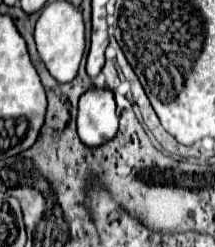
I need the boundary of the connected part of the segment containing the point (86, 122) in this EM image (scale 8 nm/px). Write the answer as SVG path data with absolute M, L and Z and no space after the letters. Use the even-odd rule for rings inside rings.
M90 88L78 106L78 136L84 146L96 148L108 142L118 132L118 112L114 94L104 88Z

